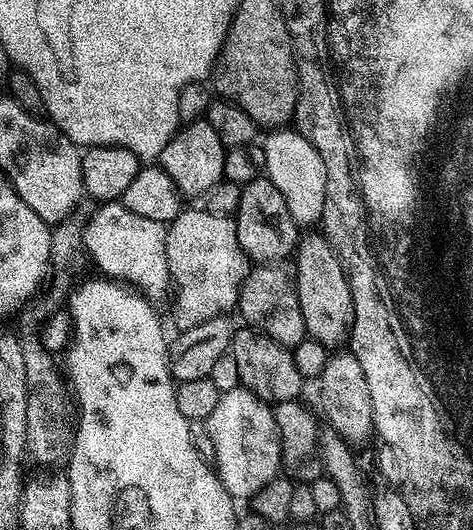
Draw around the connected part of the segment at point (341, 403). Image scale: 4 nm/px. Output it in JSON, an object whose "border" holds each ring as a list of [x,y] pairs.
{"border":[[[339,352],[328,356],[321,375],[306,378],[301,397],[320,418],[323,416],[336,429],[331,428],[337,434],[338,440],[346,442],[348,446],[357,447],[373,437],[375,428],[371,418],[369,391],[365,387],[365,377],[357,359],[352,357],[350,352]]]}

